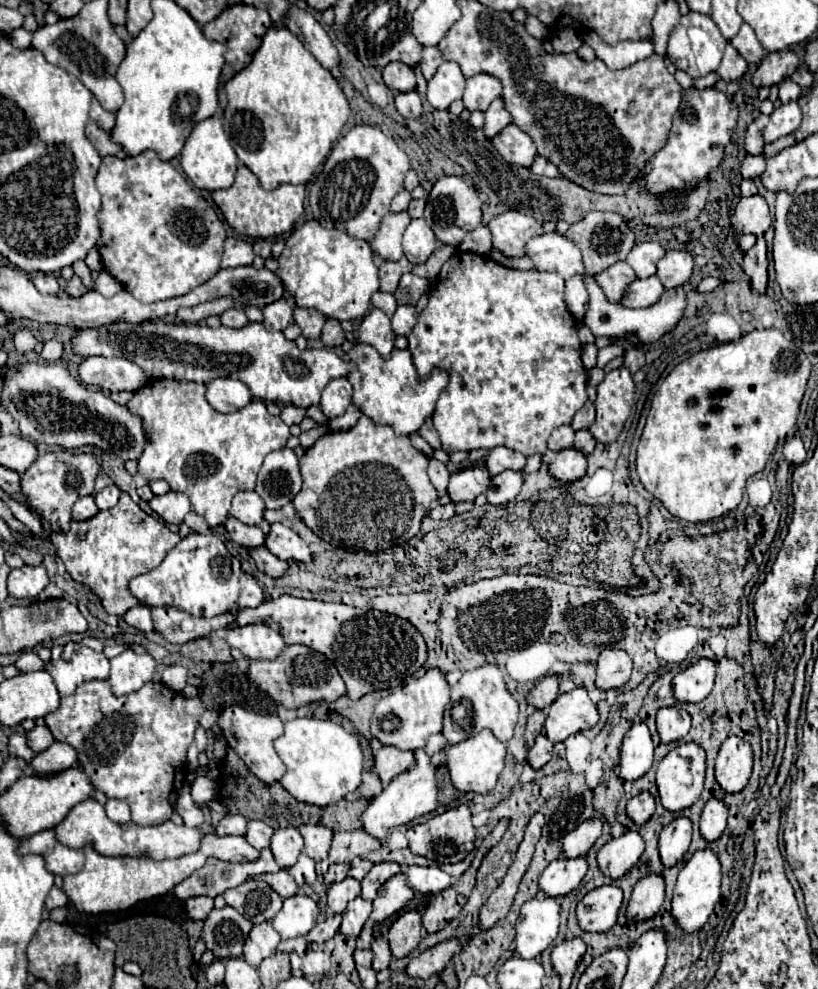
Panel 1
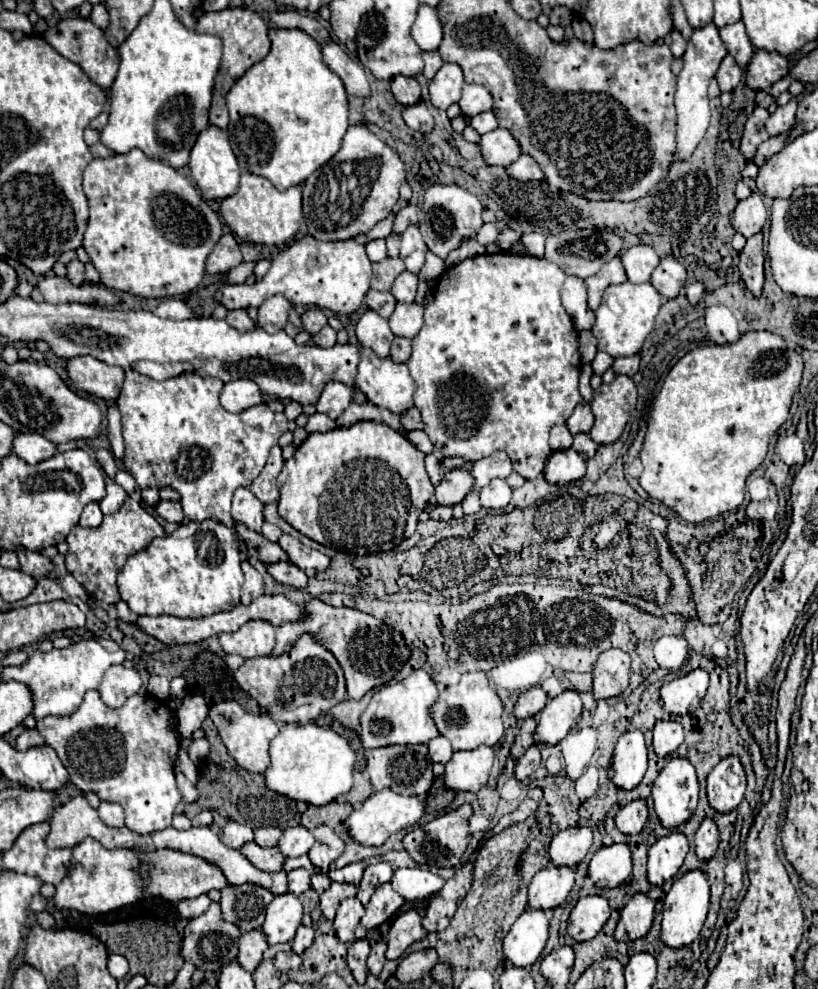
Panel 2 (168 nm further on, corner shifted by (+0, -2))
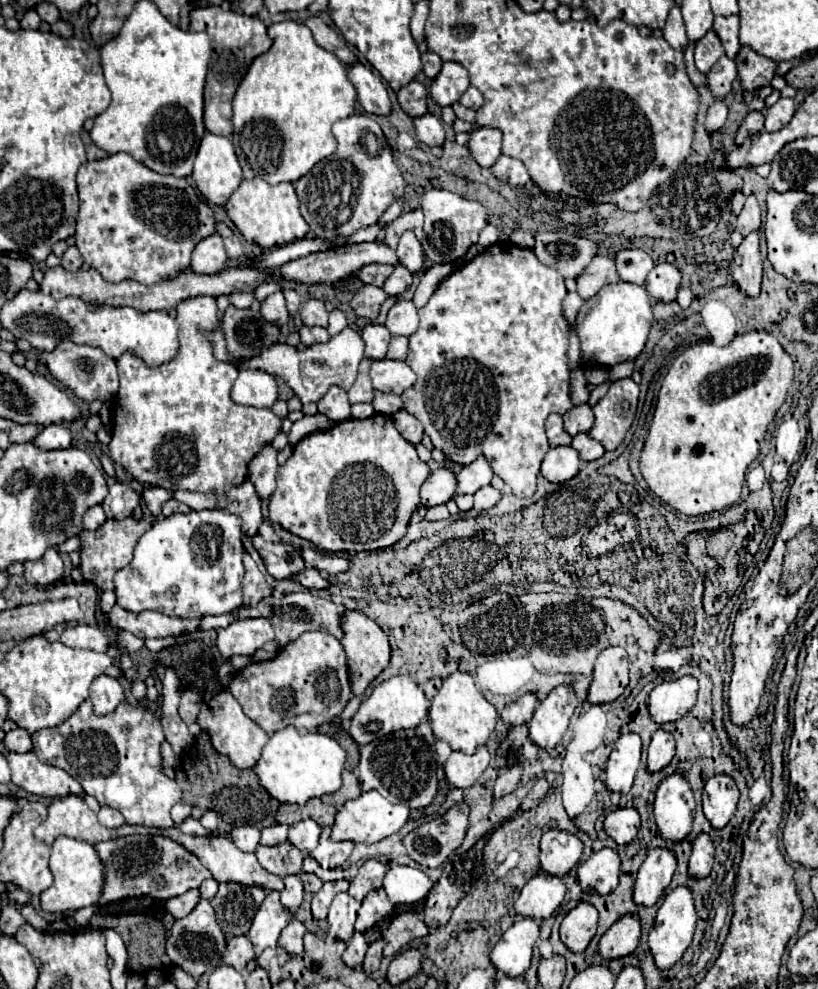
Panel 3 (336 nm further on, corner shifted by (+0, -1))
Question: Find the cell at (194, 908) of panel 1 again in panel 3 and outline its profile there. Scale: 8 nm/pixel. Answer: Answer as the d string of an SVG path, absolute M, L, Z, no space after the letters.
M186 891L184 895L178 895L178 897L172 897L166 901L166 909L168 913L172 913L176 919L180 917L186 917L194 907L196 903L200 901L200 891Z

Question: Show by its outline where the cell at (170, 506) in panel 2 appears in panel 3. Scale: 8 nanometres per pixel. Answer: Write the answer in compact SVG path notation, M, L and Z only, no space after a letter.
M170 499L170 501L166 501L164 507L162 507L162 515L164 515L164 517L170 517L170 515L174 515L174 513L190 513L190 507L186 507L184 503L180 503L180 501L176 501L176 499Z

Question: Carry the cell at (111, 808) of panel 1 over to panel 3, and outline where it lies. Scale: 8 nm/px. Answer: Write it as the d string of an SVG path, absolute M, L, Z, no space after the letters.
M100 807L98 811L98 821L108 827L108 829L116 829L120 825L124 825L124 817L120 811L116 811L114 807Z

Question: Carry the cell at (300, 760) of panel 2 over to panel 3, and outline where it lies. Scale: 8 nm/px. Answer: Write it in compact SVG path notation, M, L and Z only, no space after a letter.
M286 727L270 735L262 757L254 771L262 787L280 803L304 805L308 799L330 795L342 787L342 769L346 763L346 751L340 743L324 733L300 735L294 727Z

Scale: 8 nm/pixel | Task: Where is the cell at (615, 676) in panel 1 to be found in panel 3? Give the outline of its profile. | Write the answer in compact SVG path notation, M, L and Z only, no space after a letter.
M606 647L594 665L588 703L612 703L628 687L628 653L624 647Z

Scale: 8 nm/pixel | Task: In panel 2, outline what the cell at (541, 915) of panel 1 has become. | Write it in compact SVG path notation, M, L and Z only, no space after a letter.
M526 908L504 936L504 958L518 968L530 968L542 954L548 940L548 914Z

